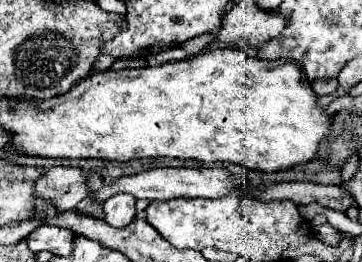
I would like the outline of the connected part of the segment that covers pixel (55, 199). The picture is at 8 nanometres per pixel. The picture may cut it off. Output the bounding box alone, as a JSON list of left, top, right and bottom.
[35,168,89,214]

